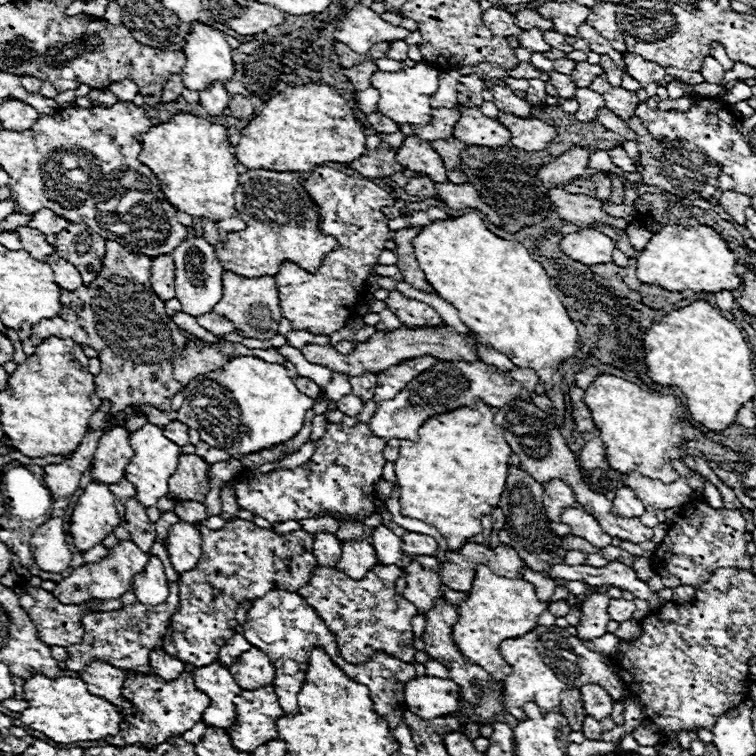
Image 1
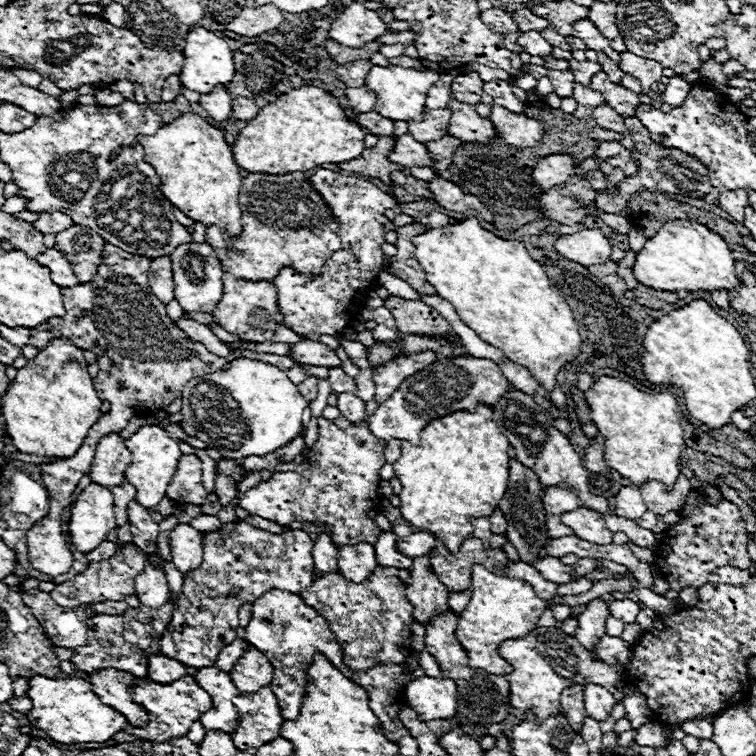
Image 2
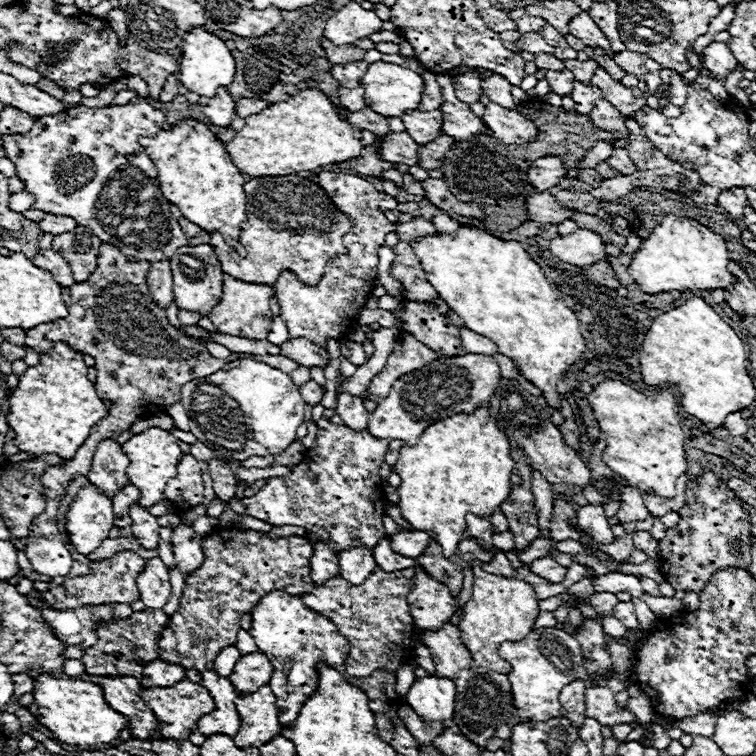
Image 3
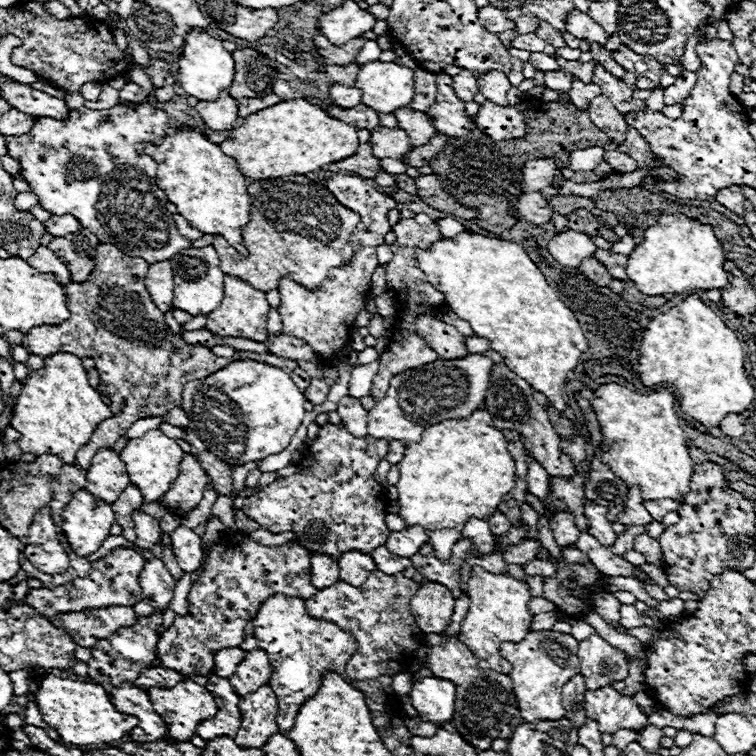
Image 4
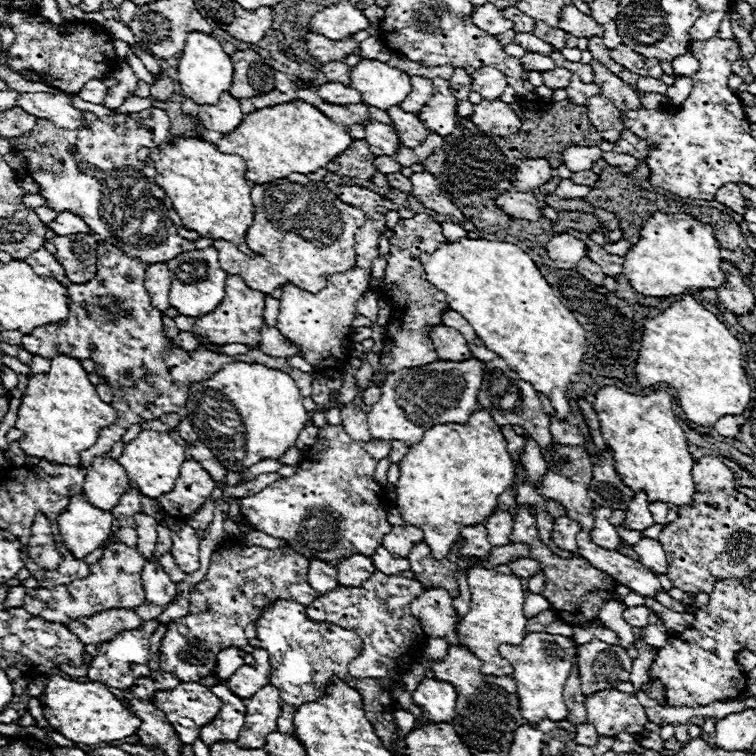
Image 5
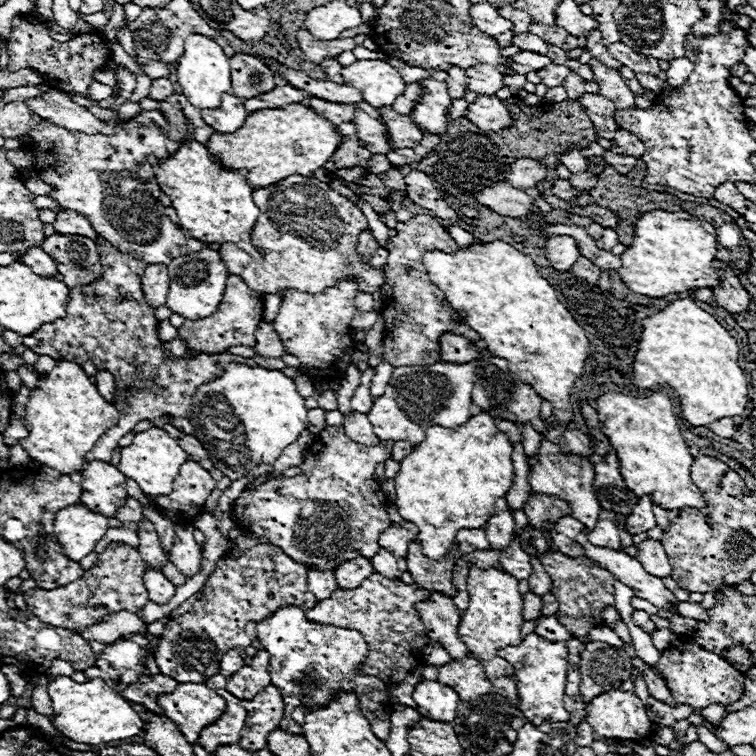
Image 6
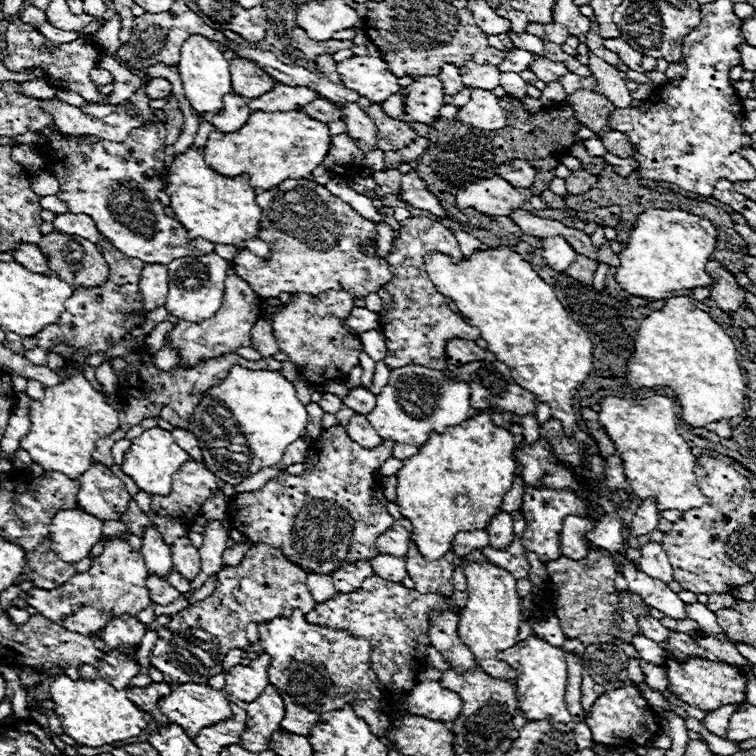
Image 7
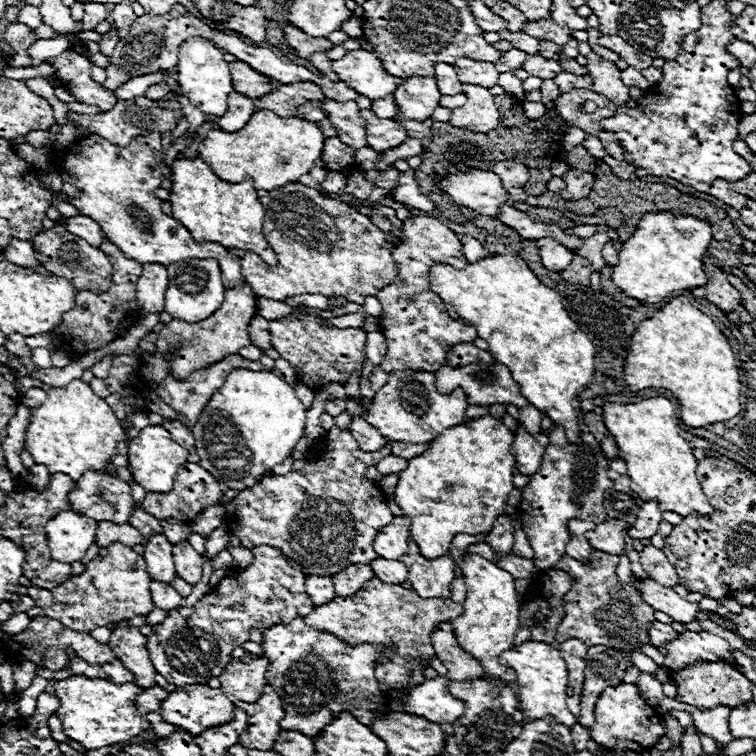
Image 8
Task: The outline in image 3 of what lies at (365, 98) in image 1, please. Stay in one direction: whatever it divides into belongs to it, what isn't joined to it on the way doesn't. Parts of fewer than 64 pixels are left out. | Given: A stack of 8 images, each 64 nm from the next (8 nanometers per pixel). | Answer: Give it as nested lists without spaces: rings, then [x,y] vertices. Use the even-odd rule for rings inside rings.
[[[340,86],[340,88],[338,88],[338,94],[340,94],[340,104],[342,104],[342,108],[346,108],[346,110],[350,110],[350,112],[358,112],[358,110],[362,110],[364,106],[368,106],[366,100],[364,100],[364,88],[362,88],[362,86],[352,88],[352,90]]]

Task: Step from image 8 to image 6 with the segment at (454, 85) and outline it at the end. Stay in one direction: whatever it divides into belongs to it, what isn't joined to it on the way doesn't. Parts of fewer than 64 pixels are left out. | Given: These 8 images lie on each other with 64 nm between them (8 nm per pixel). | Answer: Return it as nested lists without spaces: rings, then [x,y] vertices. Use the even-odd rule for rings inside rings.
[[[450,66],[448,68],[448,92],[452,98],[464,98],[466,94],[466,72],[462,68],[456,68],[456,66]]]

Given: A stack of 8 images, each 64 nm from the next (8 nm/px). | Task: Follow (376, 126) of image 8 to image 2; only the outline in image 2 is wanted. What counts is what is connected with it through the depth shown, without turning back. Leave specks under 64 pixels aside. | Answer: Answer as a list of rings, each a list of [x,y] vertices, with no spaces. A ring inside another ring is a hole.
[[[436,108],[436,110],[430,110],[422,122],[408,122],[408,132],[420,142],[440,140],[440,136],[448,134],[450,118],[452,118],[452,112],[448,108]]]

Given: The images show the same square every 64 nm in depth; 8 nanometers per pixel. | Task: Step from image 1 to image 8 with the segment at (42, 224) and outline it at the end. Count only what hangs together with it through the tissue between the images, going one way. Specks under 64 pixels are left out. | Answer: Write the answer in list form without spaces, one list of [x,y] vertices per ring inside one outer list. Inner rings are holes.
[[[72,216],[72,218],[64,218],[64,222],[66,222],[66,230],[72,232],[74,236],[88,240],[88,244],[92,244],[92,246],[102,244],[104,234],[90,216]]]

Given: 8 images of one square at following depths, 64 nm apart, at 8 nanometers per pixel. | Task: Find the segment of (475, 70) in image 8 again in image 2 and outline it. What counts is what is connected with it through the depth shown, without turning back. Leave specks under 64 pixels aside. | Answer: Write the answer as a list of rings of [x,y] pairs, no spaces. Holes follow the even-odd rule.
[[[492,80],[492,82],[486,82],[484,84],[484,92],[490,94],[494,98],[494,104],[514,112],[514,114],[522,114],[526,110],[526,104],[520,102],[514,94],[512,94],[512,88],[508,82],[504,80]]]

